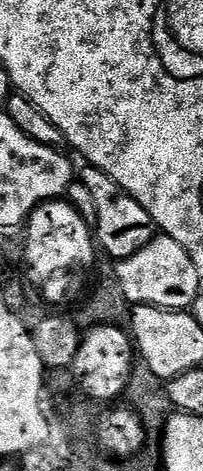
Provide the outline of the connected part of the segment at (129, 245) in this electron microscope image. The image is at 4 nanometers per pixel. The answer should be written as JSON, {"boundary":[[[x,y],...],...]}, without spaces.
{"boundary":[[[84,166],[84,171],[78,172],[78,182],[85,185],[89,191],[89,197],[93,199],[93,209],[95,217],[93,220],[93,235],[97,240],[98,250],[104,251],[111,258],[111,261],[128,259],[137,253],[137,249],[144,247],[149,240],[154,239],[157,228],[151,222],[149,213],[141,209],[141,205],[132,195],[121,190],[104,171],[99,171],[93,166]]]}

